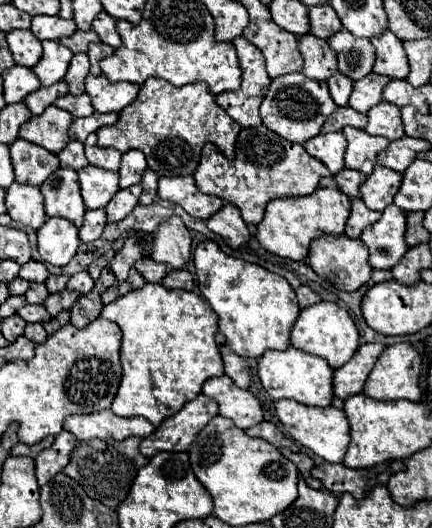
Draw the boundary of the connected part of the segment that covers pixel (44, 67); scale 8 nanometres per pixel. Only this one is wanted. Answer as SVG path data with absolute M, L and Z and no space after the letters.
M44 41L42 47L44 47L42 59L32 67L32 71L36 73L44 87L50 87L64 79L68 63L74 53L58 41Z

